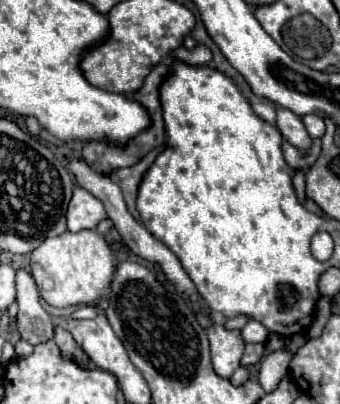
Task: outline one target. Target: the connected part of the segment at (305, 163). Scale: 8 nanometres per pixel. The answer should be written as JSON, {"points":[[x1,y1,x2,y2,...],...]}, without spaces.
{"points":[[315,139,313,141,313,147,309,151,307,157,303,157,293,145,289,145,287,141,283,141,283,153,285,153,285,161,289,163,289,167,293,171,305,171,309,169,317,159,319,159,319,153,321,153,321,139]]}

